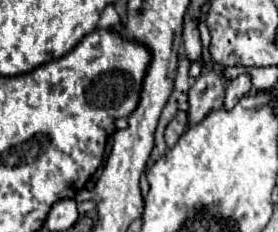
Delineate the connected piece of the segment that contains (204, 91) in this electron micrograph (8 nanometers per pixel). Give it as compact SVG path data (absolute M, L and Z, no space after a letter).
M204 71L188 91L188 127L200 123L210 111L222 107L226 83L218 71Z

